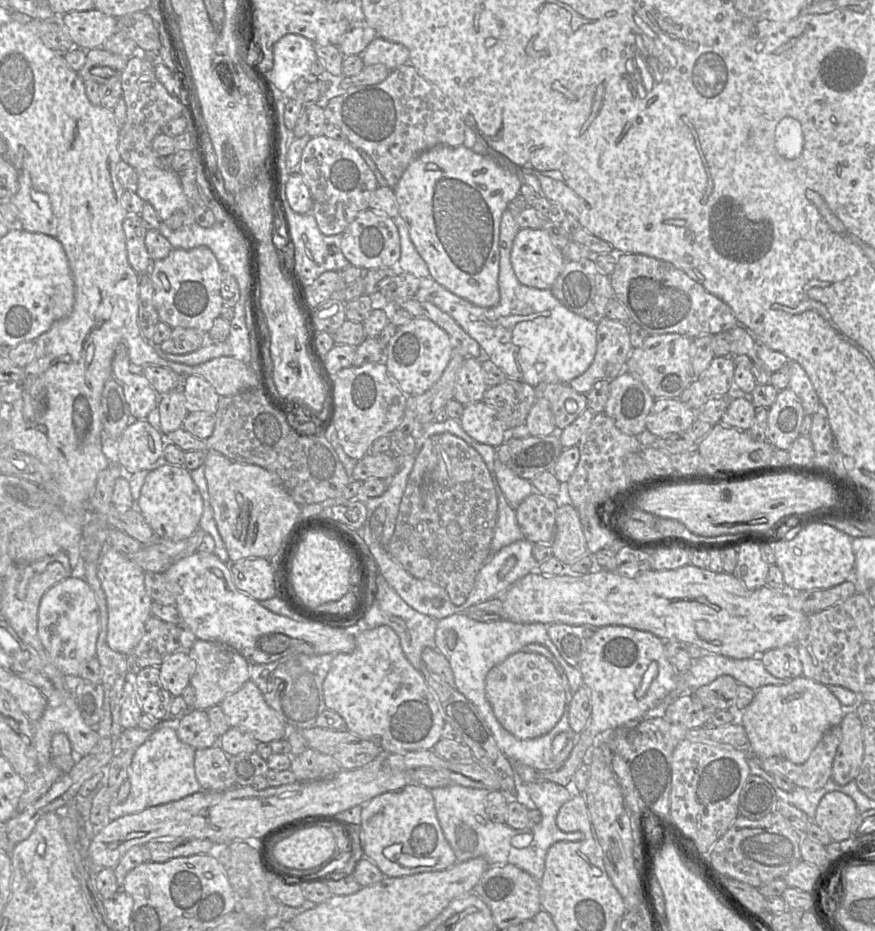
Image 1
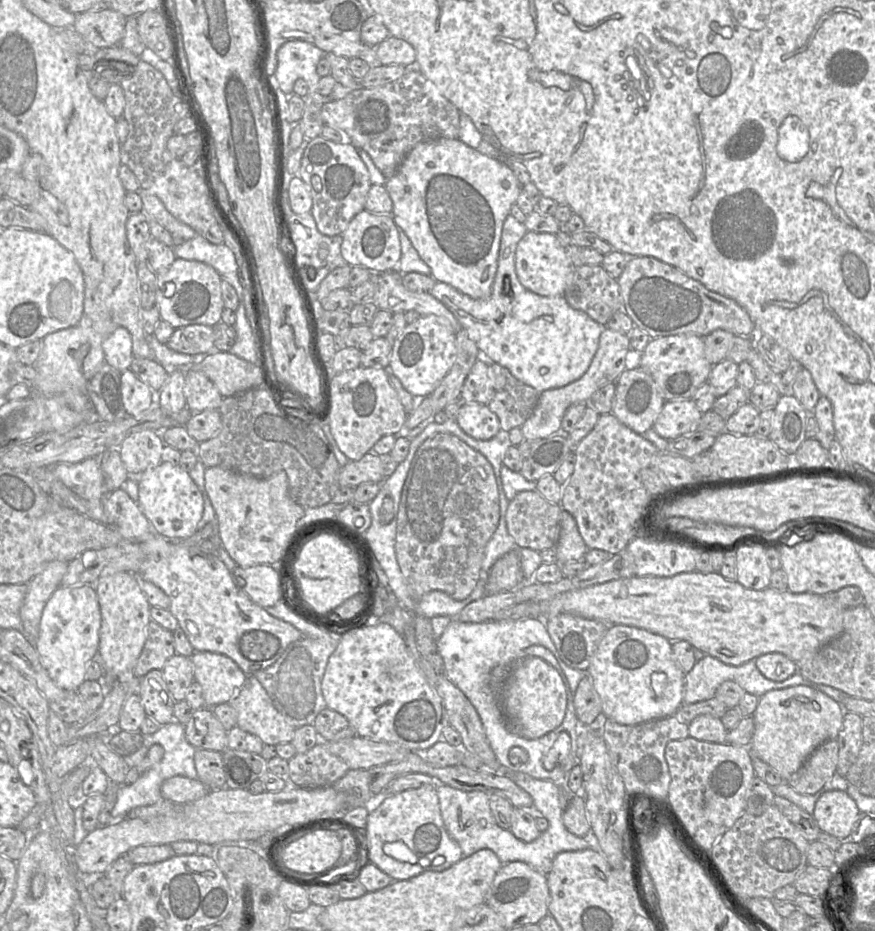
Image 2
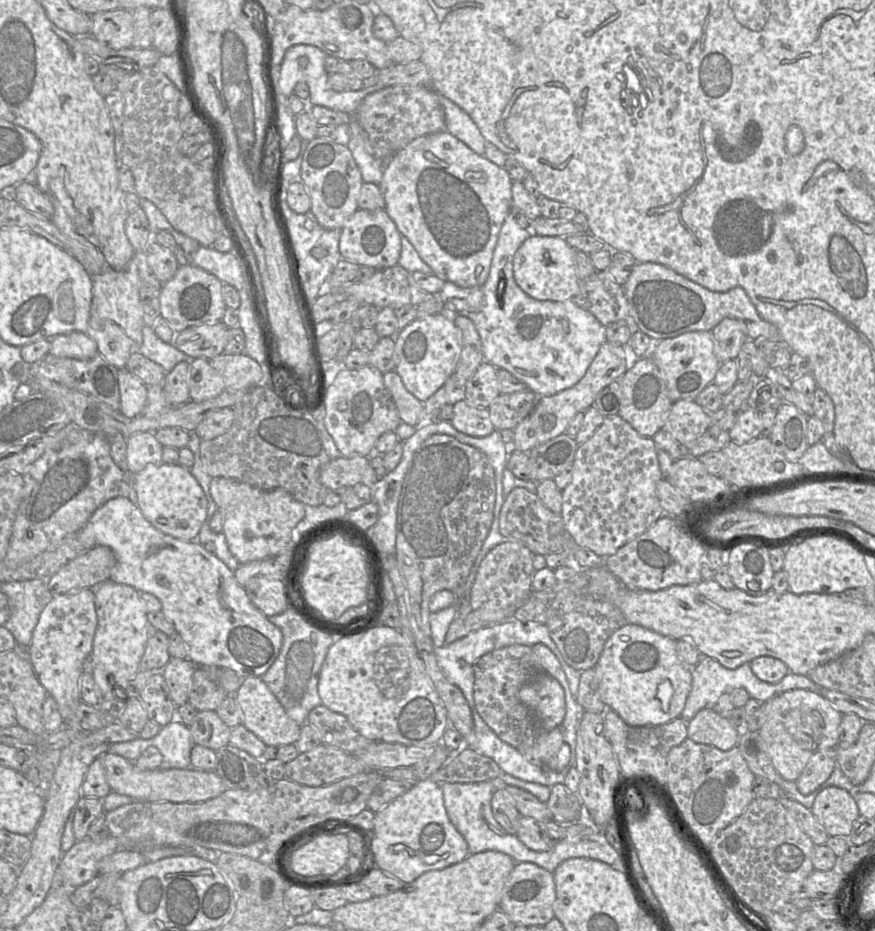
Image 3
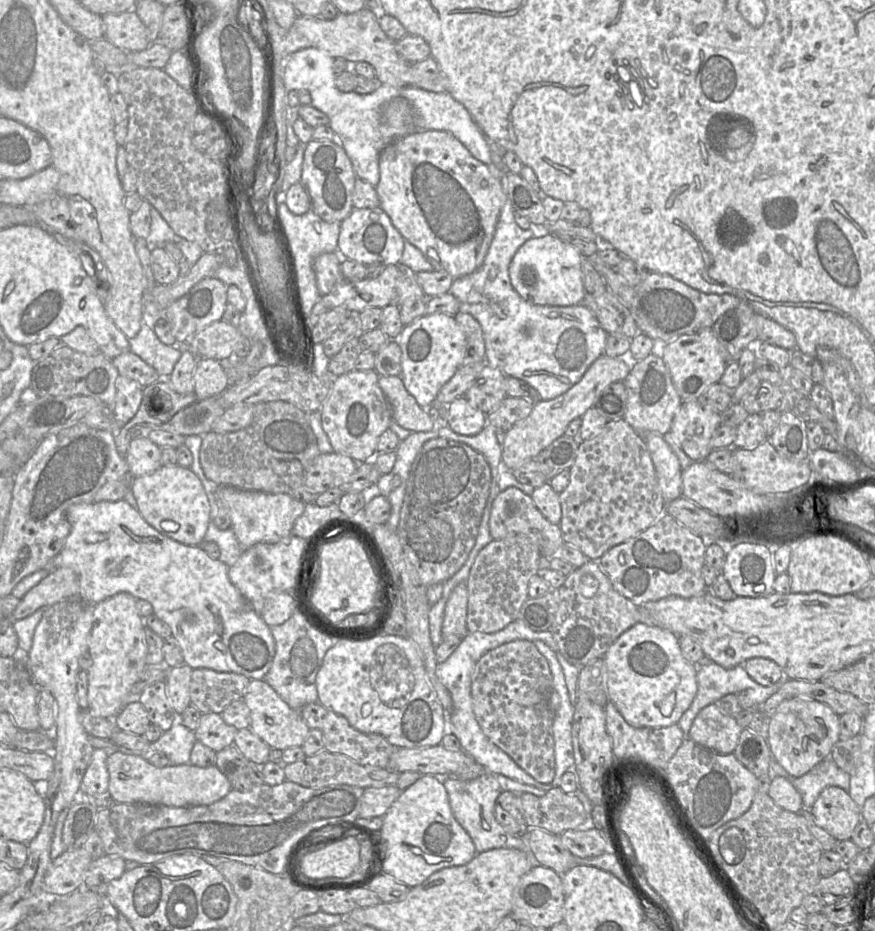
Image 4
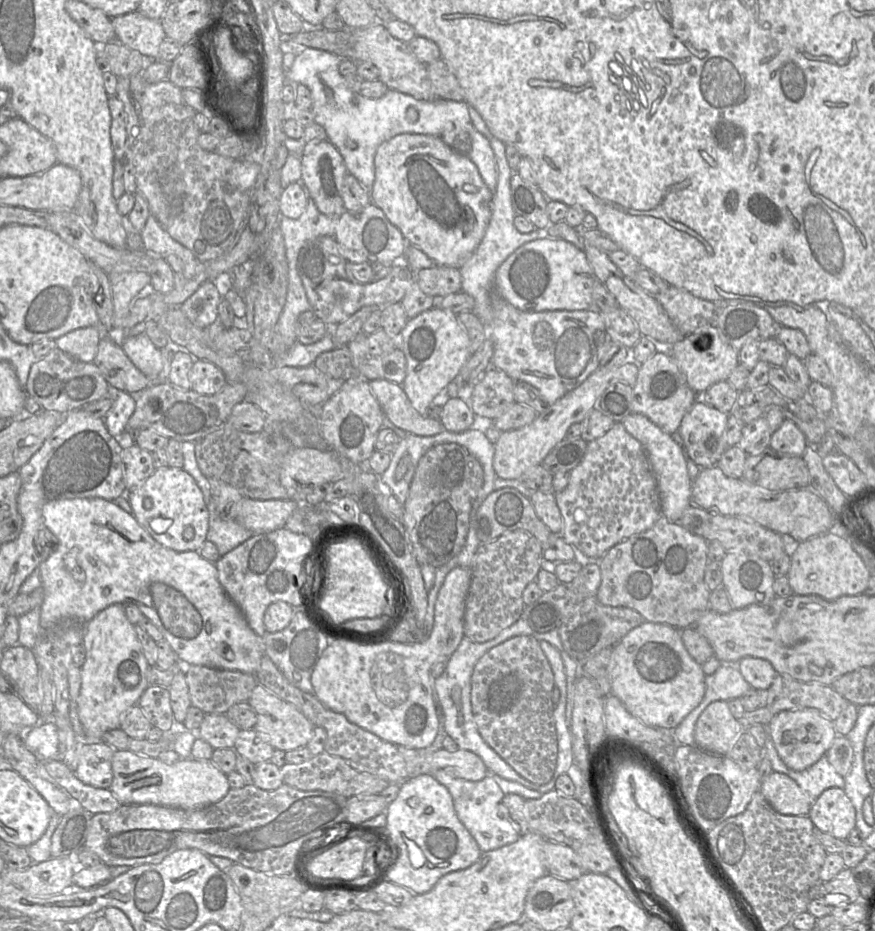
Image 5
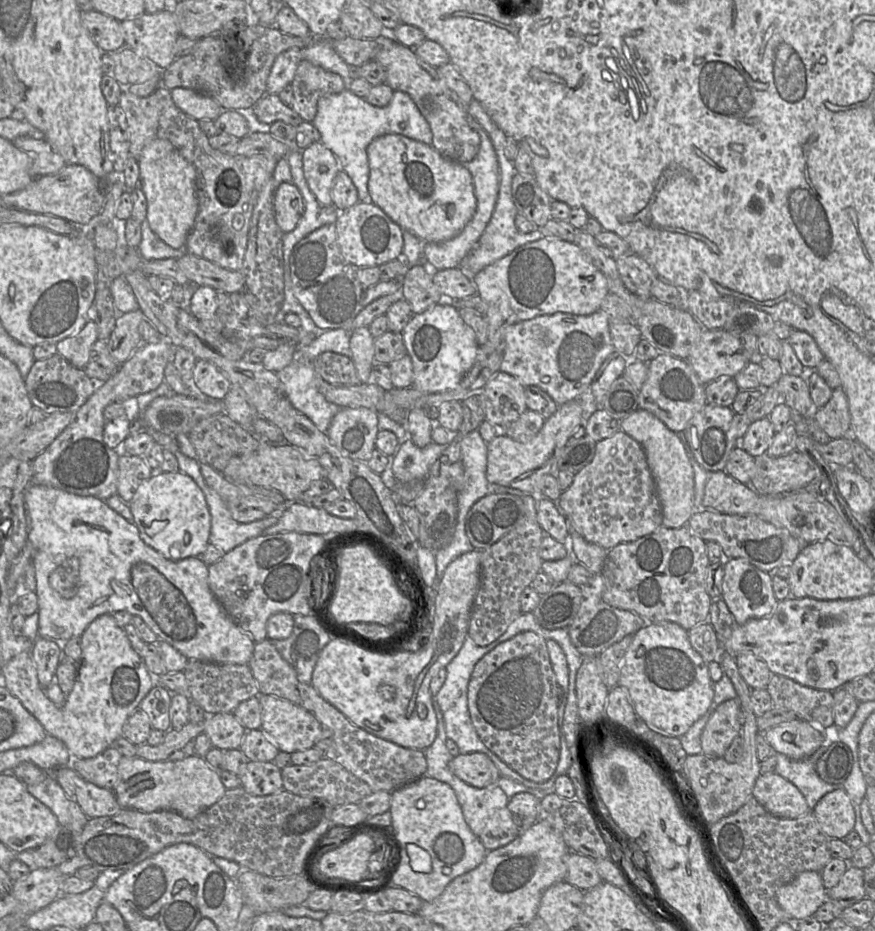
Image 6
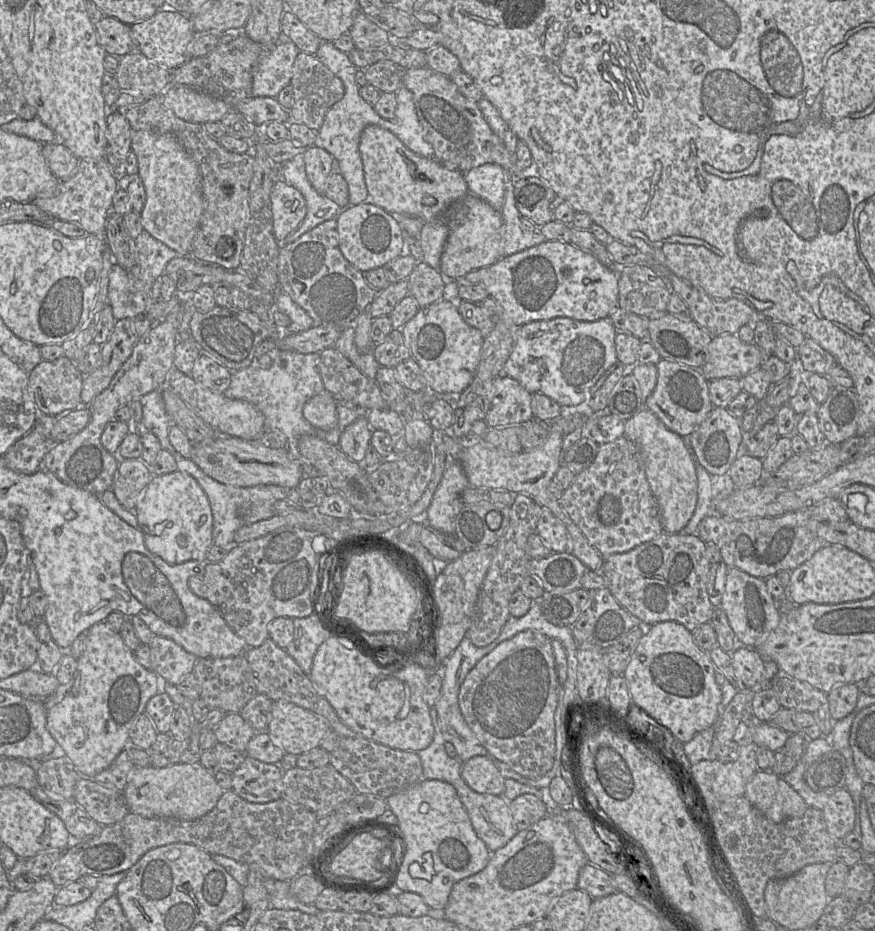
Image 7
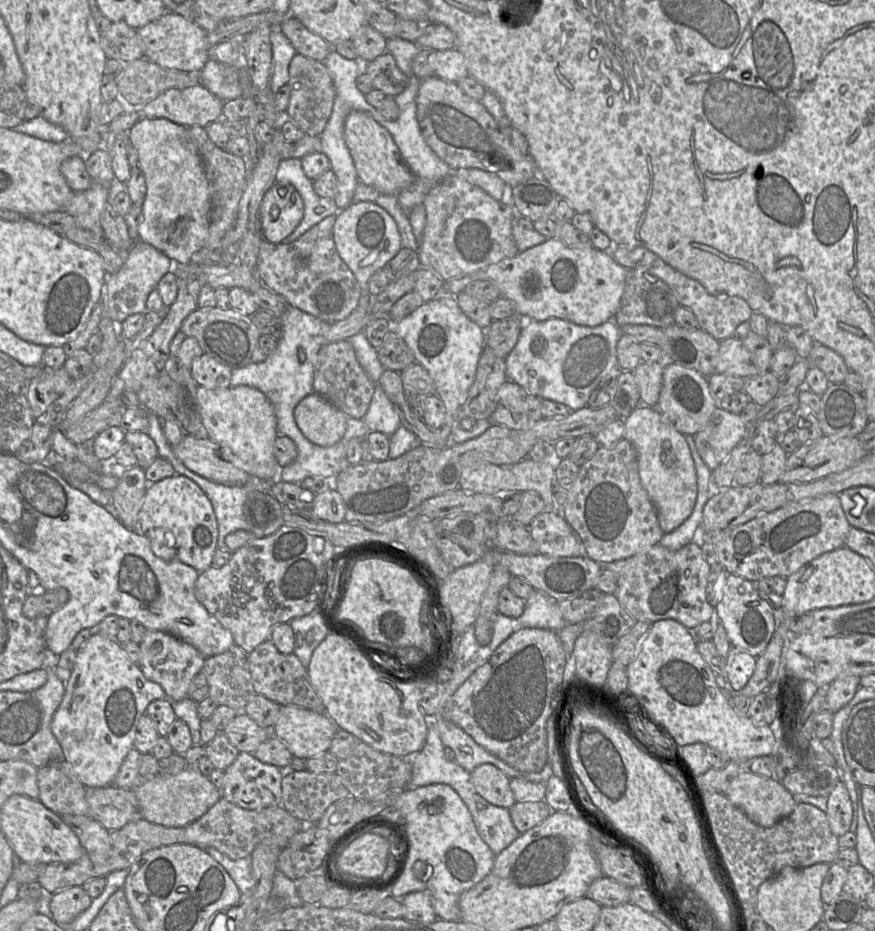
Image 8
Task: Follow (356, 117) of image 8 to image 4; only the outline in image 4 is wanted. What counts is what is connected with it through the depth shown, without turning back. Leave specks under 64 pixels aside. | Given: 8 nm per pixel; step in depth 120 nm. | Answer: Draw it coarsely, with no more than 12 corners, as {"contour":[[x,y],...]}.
{"contour":[[451,133],[379,156],[379,207],[434,270],[482,266],[508,198]]}

